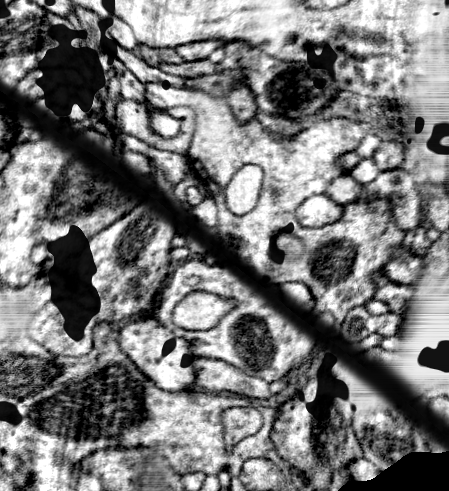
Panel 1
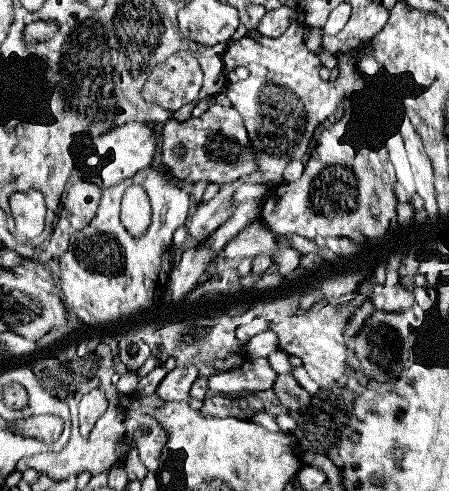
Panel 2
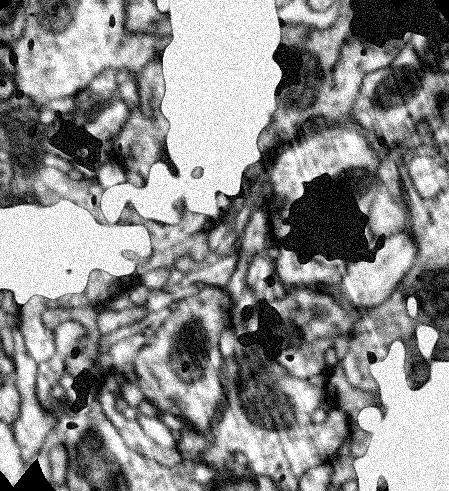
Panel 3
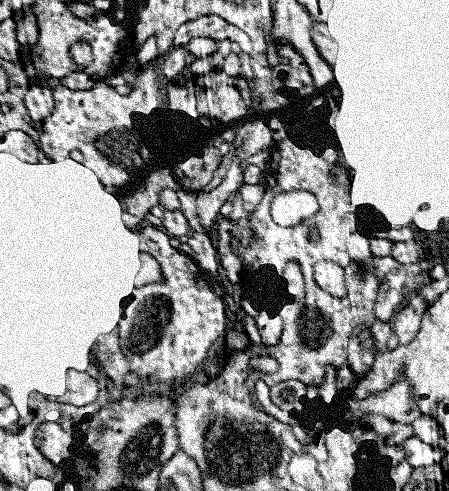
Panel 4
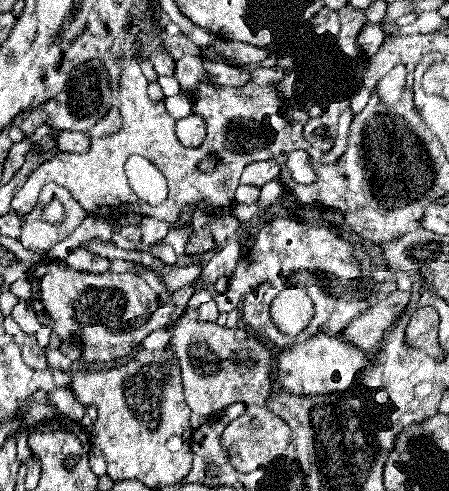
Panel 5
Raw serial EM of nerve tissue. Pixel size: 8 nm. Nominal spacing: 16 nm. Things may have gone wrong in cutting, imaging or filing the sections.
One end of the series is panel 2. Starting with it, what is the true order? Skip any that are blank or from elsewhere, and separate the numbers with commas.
2, 3, 4, 1, 5

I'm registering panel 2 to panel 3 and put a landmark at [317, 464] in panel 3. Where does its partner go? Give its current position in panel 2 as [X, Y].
[265, 36]

